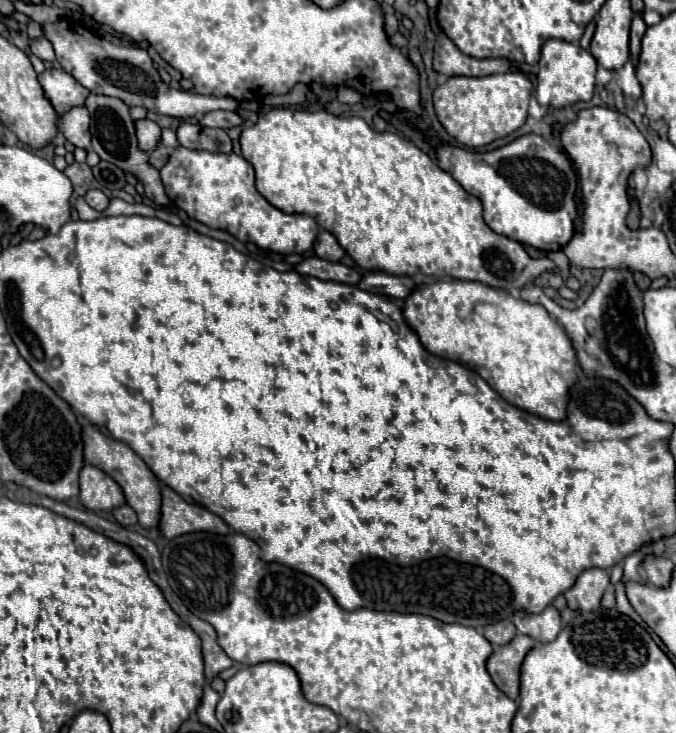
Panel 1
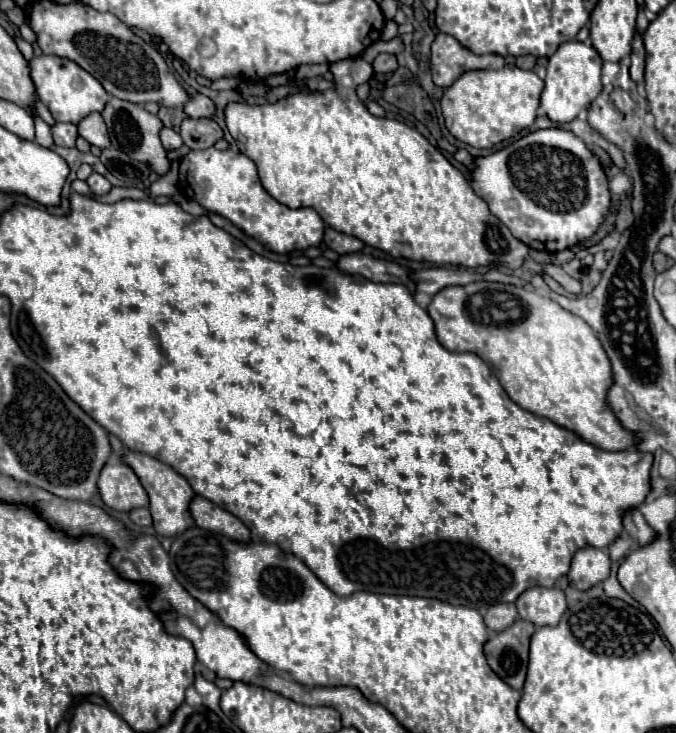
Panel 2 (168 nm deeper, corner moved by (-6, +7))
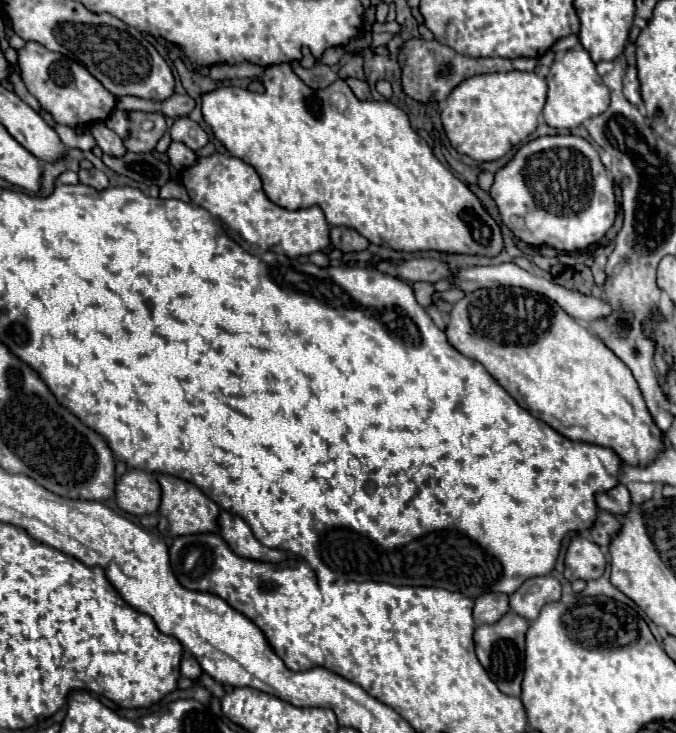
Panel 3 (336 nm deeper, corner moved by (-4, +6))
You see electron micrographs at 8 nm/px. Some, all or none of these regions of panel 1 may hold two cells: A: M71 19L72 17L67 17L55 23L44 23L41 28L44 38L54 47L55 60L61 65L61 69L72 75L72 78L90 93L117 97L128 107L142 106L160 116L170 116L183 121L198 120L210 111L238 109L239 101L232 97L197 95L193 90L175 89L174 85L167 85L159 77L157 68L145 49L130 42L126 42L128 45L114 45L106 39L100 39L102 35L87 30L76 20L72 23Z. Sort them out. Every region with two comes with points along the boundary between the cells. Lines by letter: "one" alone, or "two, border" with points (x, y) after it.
A: one

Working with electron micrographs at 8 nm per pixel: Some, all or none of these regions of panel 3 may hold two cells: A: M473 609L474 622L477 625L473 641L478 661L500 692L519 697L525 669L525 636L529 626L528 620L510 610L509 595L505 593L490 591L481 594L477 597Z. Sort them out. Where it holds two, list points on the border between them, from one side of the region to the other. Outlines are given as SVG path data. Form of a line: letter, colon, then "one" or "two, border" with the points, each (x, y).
A: two, border (509, 610), (496, 622), (481, 623), (477, 626)

